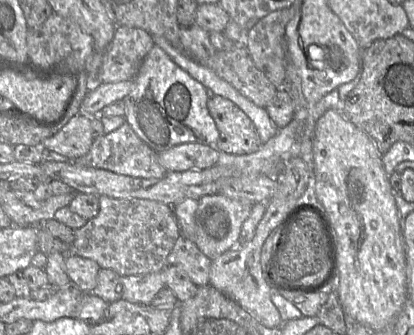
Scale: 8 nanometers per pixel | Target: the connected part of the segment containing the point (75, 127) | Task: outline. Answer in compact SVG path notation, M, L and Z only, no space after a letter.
M73 116L57 133L44 139L41 145L74 161L88 153L94 141L91 117Z

